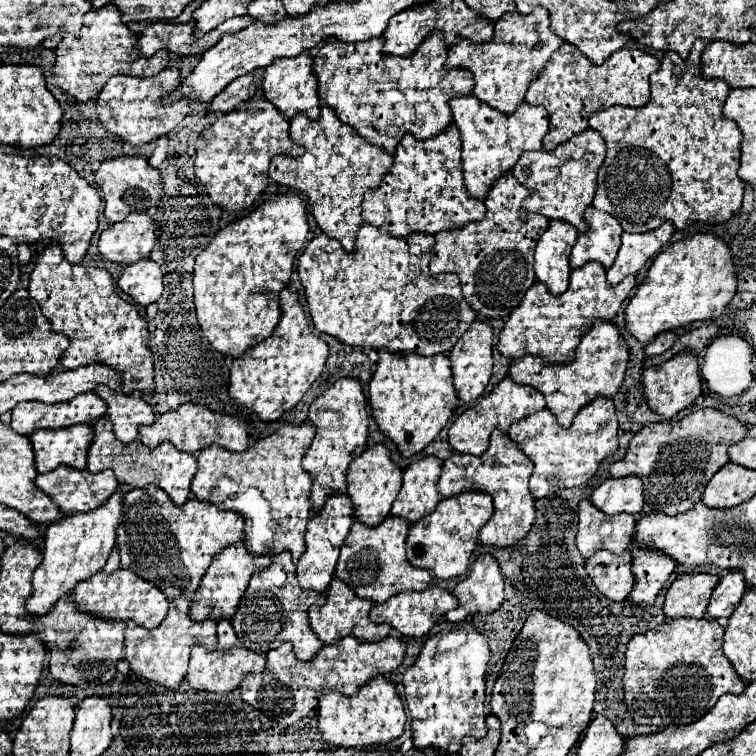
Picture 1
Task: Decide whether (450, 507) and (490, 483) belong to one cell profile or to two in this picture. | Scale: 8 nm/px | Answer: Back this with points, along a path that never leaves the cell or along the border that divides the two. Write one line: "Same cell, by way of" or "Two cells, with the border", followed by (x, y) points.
Two cells, with the border (443, 498), (453, 498), (454, 496), (460, 496), (464, 492), (483, 492), (493, 498), (495, 510), (491, 520), (480, 530), (479, 543)

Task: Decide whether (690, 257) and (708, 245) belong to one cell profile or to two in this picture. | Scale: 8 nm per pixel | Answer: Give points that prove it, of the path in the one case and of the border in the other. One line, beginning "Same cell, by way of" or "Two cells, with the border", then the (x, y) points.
Same cell, by way of (698, 253)

